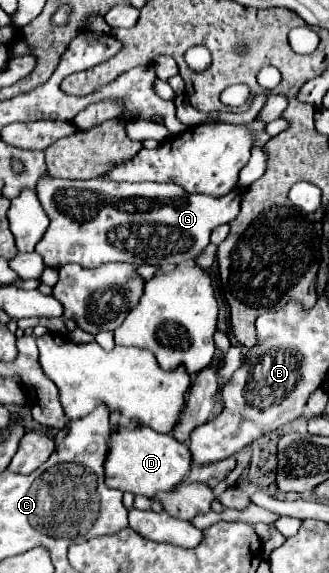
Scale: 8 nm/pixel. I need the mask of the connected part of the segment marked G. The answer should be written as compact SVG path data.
M49 176L37 184L37 196L51 224L37 242L35 252L43 258L45 266L51 268L71 262L83 268L97 268L105 262L129 262L169 270L177 264L197 260L209 244L211 230L235 220L243 200L241 190L213 198L189 194L175 184L129 184L111 182L107 178L59 180Z

